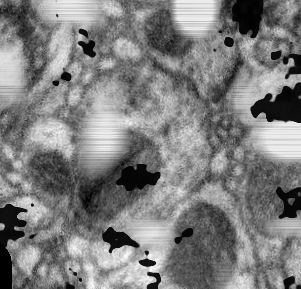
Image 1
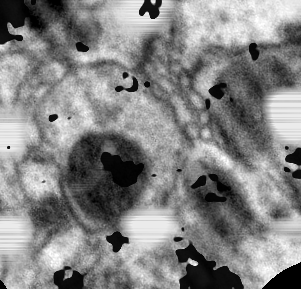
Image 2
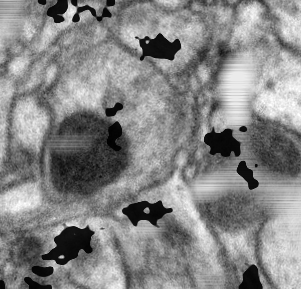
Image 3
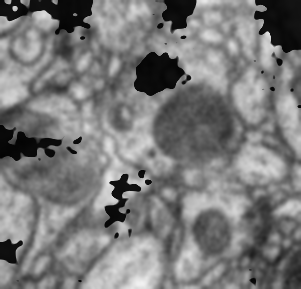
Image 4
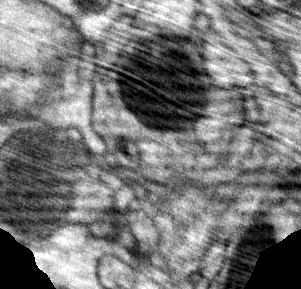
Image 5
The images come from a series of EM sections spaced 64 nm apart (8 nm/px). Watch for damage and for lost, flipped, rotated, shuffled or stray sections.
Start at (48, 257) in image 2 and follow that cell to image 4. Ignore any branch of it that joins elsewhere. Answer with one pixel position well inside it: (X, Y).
(256, 165)

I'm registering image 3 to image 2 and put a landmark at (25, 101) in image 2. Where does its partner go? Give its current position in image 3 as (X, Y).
(58, 49)

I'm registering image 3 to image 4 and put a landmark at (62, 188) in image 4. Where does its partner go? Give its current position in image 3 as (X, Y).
(236, 213)

